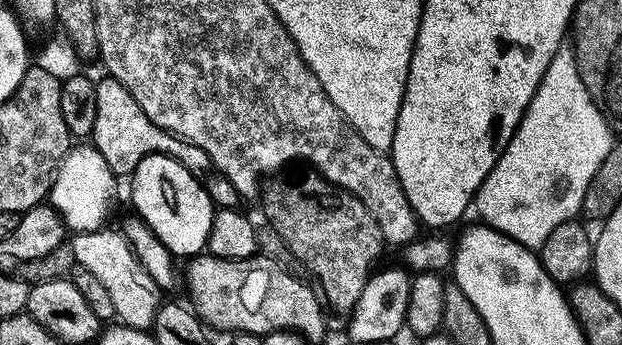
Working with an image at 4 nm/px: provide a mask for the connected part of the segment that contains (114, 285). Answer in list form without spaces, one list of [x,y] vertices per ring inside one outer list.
[[[106,228],[95,233],[77,234],[71,245],[78,265],[87,268],[106,285],[107,292],[114,301],[118,321],[133,329],[152,329],[163,304],[163,292],[143,268],[125,236],[120,231],[111,232]]]

